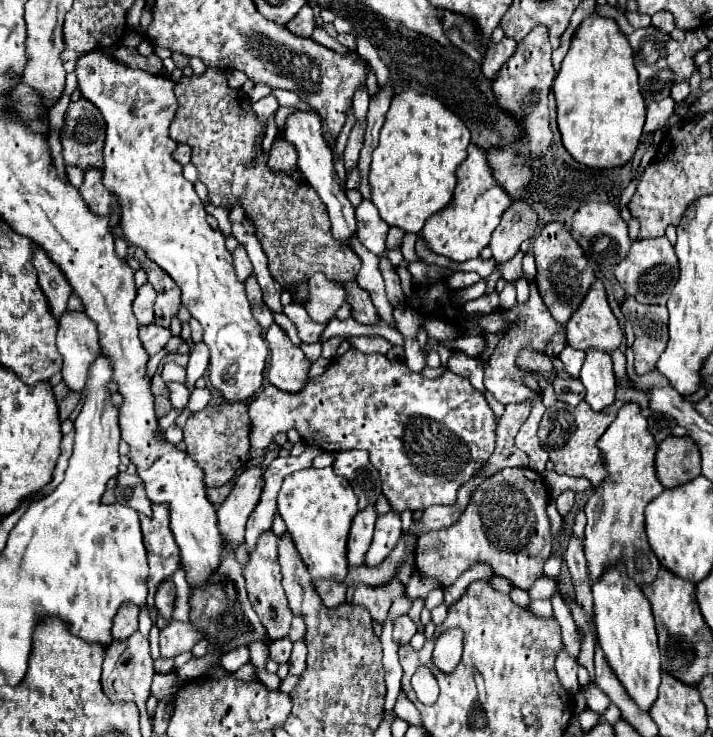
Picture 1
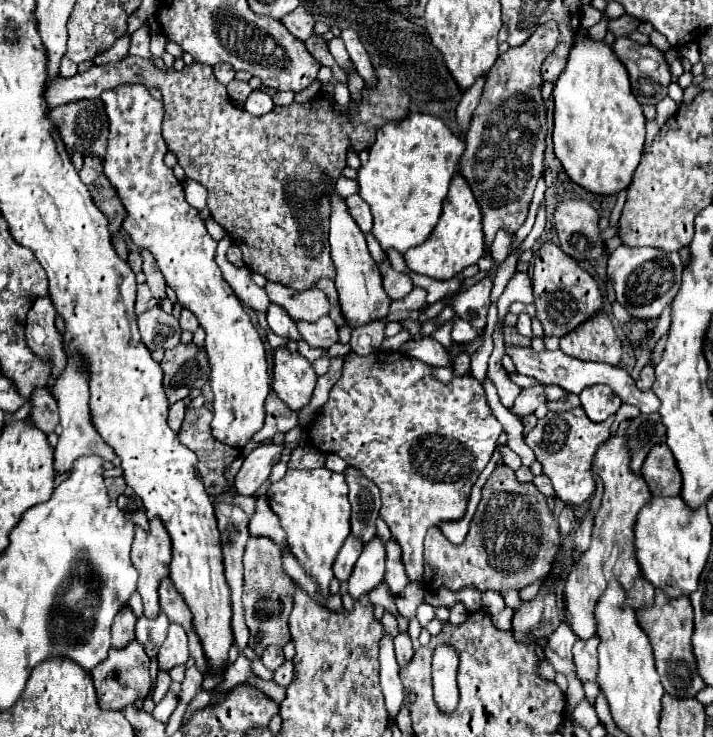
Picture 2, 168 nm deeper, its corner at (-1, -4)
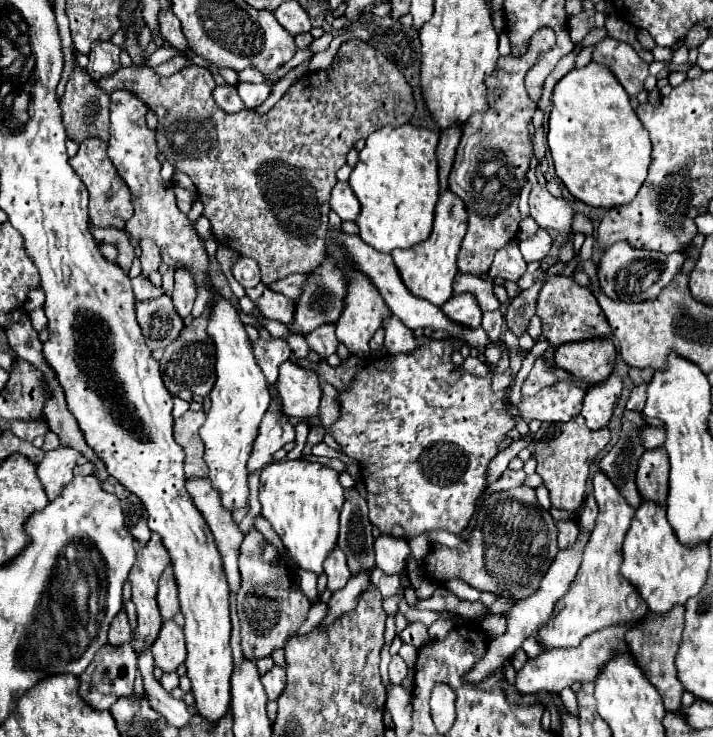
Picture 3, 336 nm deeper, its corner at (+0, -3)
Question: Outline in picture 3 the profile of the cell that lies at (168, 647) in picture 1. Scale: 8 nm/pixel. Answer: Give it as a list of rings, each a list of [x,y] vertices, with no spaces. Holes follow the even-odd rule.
[[[173,620],[163,622],[161,632],[153,642],[153,656],[155,656],[155,666],[161,668],[163,672],[175,672],[179,664],[185,662],[187,658],[185,636],[183,630]]]

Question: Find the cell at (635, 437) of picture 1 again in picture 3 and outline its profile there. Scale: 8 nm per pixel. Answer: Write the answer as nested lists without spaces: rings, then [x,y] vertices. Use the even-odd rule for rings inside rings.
[[[599,470],[593,478],[593,494],[595,500],[599,504],[599,516],[597,516],[597,524],[595,530],[591,532],[591,538],[585,546],[585,556],[581,562],[581,568],[575,576],[575,580],[571,582],[567,594],[563,598],[557,600],[553,616],[539,632],[537,632],[537,640],[547,648],[569,648],[569,646],[579,646],[579,642],[597,630],[603,630],[607,626],[621,626],[621,624],[629,624],[629,622],[639,622],[647,616],[649,608],[643,602],[643,598],[639,596],[639,592],[635,590],[635,586],[631,586],[631,582],[627,582],[621,574],[621,562],[623,562],[623,540],[625,534],[629,530],[631,518],[635,514],[635,508],[629,506],[629,502],[625,500],[625,496],[621,494],[621,490],[609,480],[609,476]],[[637,594],[637,608],[631,610],[627,606],[627,598]]]

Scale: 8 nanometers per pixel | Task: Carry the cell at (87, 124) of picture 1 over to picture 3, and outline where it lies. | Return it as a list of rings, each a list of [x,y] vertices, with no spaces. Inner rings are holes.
[[[79,66],[75,68],[71,80],[67,82],[65,96],[59,100],[59,108],[63,112],[63,124],[67,130],[67,136],[71,140],[83,142],[87,138],[99,138],[101,142],[107,142],[109,138],[109,94],[95,86],[95,82],[89,78],[85,70]]]

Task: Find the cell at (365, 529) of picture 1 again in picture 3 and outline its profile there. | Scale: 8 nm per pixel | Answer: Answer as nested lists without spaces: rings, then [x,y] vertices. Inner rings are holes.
[[[335,548],[329,556],[327,556],[327,562],[325,562],[325,574],[329,578],[327,582],[327,588],[331,592],[343,588],[347,584],[347,580],[351,578],[351,572],[347,570],[347,558],[343,554],[343,550]]]

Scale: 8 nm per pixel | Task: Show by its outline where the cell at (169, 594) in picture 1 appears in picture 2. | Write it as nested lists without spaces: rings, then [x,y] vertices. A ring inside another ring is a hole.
[[[168,577],[160,581],[158,593],[160,593],[160,609],[162,613],[166,613],[168,621],[182,625],[186,631],[194,631],[192,613]]]

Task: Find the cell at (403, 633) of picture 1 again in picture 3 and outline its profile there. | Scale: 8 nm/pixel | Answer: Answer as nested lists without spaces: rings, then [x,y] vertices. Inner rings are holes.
[[[397,654],[391,658],[391,664],[389,664],[389,680],[393,684],[401,684],[401,680],[405,678],[407,674],[407,664],[403,662],[403,658],[399,658]]]

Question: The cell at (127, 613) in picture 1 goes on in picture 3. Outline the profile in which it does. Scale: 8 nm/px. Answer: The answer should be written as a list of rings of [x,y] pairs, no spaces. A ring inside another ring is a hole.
[[[121,610],[115,616],[115,620],[111,622],[111,628],[109,628],[109,644],[119,646],[123,642],[131,642],[131,628],[129,628],[129,620],[127,620],[125,610]]]

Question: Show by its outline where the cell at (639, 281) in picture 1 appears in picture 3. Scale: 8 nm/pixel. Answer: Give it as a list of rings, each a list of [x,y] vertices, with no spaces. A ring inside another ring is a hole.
[[[619,242],[619,244],[611,246],[599,262],[601,290],[611,300],[619,300],[619,302],[639,304],[639,302],[655,300],[663,292],[663,288],[671,284],[671,280],[675,278],[675,274],[683,262],[685,262],[683,252],[657,254],[653,250],[637,250],[637,248],[629,246],[627,242]]]

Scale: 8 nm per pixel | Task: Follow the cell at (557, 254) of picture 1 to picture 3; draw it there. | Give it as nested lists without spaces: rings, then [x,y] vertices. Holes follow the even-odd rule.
[[[553,274],[549,276],[539,292],[537,298],[537,316],[543,324],[543,338],[549,340],[555,348],[565,342],[579,342],[589,338],[603,338],[611,334],[609,322],[589,288],[575,284],[573,276]]]

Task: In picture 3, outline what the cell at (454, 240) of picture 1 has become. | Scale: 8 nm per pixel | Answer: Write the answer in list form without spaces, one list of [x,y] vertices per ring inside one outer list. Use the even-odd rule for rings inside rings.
[[[445,190],[439,196],[439,202],[435,206],[435,222],[431,236],[421,242],[419,246],[413,246],[409,250],[393,250],[391,256],[395,260],[395,266],[405,282],[405,286],[411,290],[411,294],[429,300],[435,306],[441,306],[447,302],[453,294],[453,280],[457,276],[457,258],[459,258],[459,246],[463,240],[463,234],[467,232],[467,212],[465,206],[451,190]]]

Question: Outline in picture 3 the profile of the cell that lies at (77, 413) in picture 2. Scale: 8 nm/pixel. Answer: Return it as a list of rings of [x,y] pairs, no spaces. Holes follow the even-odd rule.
[[[59,446],[45,452],[45,458],[37,466],[37,474],[47,490],[49,500],[53,500],[61,492],[61,488],[73,478],[73,468],[79,458],[83,458],[83,454],[71,450],[71,446]]]

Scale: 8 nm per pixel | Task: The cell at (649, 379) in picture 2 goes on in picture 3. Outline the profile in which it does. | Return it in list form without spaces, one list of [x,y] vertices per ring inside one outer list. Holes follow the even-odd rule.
[[[645,382],[633,388],[633,392],[631,392],[631,396],[629,396],[629,402],[627,402],[627,408],[629,408],[629,410],[637,410],[637,412],[643,410],[645,400],[647,400],[647,392],[645,392],[645,390],[647,390],[647,384],[645,384]]]

